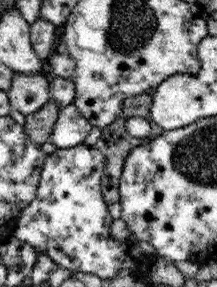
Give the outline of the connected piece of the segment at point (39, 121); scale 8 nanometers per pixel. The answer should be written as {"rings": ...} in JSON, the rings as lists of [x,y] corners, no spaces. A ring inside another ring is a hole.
{"rings":[[[49,101],[39,111],[24,115],[25,124],[22,126],[28,138],[40,145],[49,142],[59,112],[59,106]]]}

